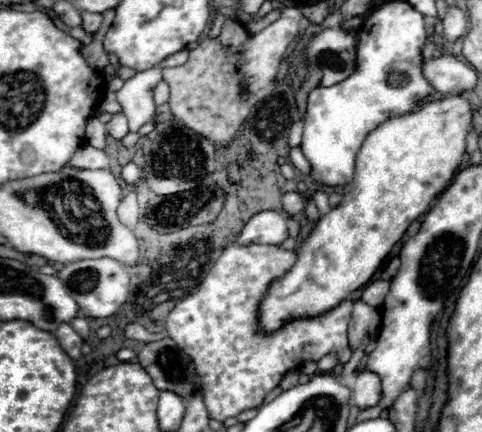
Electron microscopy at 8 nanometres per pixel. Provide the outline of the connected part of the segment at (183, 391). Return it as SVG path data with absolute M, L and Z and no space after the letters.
M172 338L148 342L138 354L138 364L148 372L158 390L176 392L182 400L190 400L202 390L202 380L190 356Z

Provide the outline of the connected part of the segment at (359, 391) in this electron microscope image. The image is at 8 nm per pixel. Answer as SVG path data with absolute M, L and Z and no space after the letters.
M368 370L360 372L356 376L356 382L354 382L352 404L356 404L358 408L370 408L370 406L376 406L380 402L380 396L382 396L380 378Z

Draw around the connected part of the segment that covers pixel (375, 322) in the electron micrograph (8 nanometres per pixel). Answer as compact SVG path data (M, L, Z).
M356 300L348 328L348 340L352 344L352 350L356 350L362 344L364 336L378 334L378 326L380 326L380 314L362 300Z

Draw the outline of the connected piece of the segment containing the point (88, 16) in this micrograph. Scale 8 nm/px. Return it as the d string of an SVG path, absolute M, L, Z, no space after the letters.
M80 12L82 16L82 28L88 32L88 34L96 34L100 24L102 24L102 14L92 14L92 12Z

